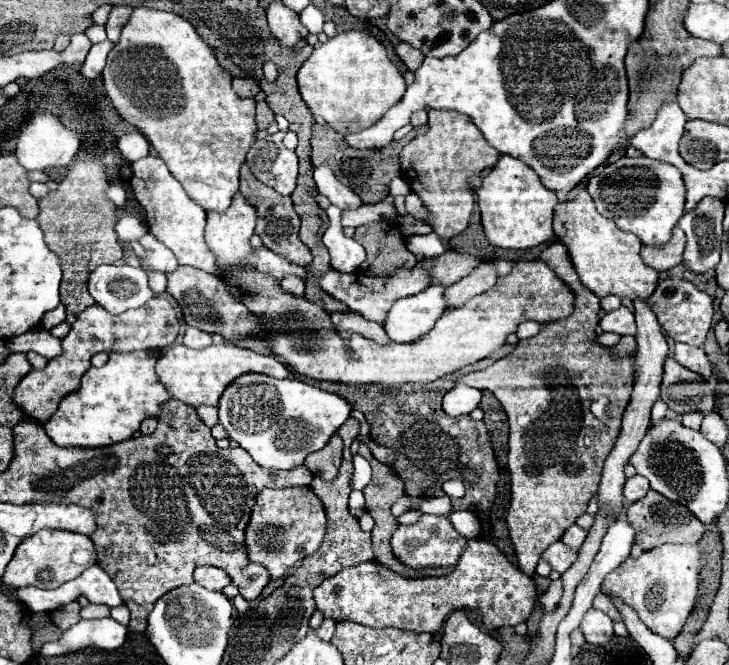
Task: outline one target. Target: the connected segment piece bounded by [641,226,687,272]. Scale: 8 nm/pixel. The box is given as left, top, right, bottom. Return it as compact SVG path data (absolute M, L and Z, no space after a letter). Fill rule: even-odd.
M677 226L673 230L673 236L667 244L663 246L643 246L641 250L641 258L647 266L651 266L657 272L667 272L673 266L681 264L681 256L683 256L683 248L685 248L685 232Z

